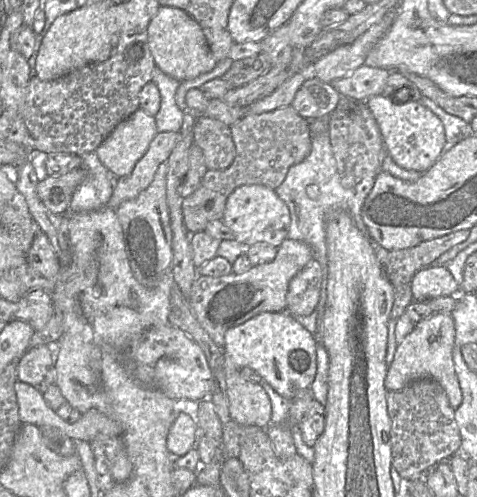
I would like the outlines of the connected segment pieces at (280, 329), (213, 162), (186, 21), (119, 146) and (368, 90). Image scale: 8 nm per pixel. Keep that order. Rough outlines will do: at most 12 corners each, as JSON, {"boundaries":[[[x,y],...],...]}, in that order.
{"boundaries":[[[291,314],[225,332],[224,355],[291,400],[317,371],[316,339]],[[195,116],[193,143],[208,169],[236,155],[231,127]],[[160,5],[148,25],[156,67],[180,82],[217,64],[200,25]],[[139,108],[95,150],[114,177],[131,173],[158,133]],[[363,64],[332,84],[342,97],[383,94],[390,71]]]}

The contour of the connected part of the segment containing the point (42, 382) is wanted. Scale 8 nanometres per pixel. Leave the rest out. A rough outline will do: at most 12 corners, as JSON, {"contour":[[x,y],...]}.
{"contour":[[47,345],[29,348],[17,360],[17,380],[41,393],[55,383]]}

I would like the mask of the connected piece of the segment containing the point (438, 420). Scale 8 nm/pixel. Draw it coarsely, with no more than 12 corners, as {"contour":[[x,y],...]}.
{"contour":[[436,380],[387,391],[392,467],[420,479],[458,453]]}

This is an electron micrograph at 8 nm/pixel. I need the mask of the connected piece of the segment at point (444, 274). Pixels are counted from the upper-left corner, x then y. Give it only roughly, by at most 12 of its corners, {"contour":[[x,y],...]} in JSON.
{"contour":[[444,265],[420,269],[412,298],[456,296],[460,286]]}

